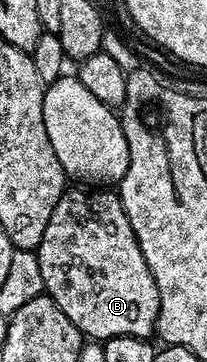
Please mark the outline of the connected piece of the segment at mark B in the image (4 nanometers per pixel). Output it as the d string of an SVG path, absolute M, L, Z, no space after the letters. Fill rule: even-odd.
M84 187L65 188L64 194L58 199L54 207L54 215L50 215L50 223L46 223L46 231L42 235L42 243L39 249L35 250L38 263L41 265L42 283L44 284L43 292L62 307L66 319L78 327L85 338L95 339L103 343L109 337L143 337L151 338L156 333L156 320L160 311L160 292L158 283L154 283L154 275L150 273L150 267L146 265L146 259L142 255L142 247L138 247L138 239L134 235L134 227L130 227L130 219L126 219L126 211L122 207L119 196L112 193L87 193Z

